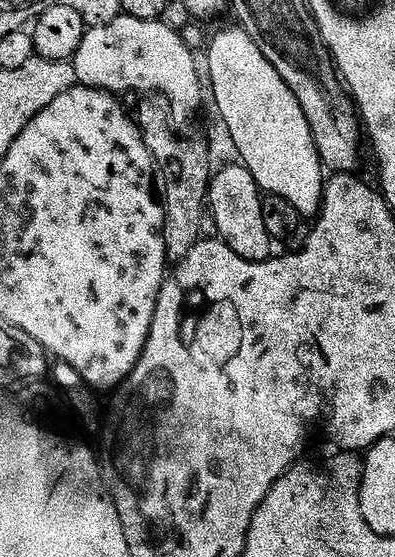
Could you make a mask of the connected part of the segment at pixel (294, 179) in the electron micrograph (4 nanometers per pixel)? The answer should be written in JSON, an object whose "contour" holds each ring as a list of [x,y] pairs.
{"contour":[[[232,26],[233,28],[225,28],[222,32],[217,32],[213,36],[213,41],[209,44],[209,76],[207,72],[207,80],[213,83],[213,100],[217,103],[217,112],[221,115],[221,120],[225,123],[225,128],[229,131],[229,136],[233,139],[233,144],[237,147],[240,163],[255,178],[255,182],[260,186],[262,193],[278,196],[279,198],[287,198],[287,202],[293,207],[294,213],[299,217],[309,216],[313,218],[321,211],[321,196],[325,192],[326,173],[323,171],[320,156],[317,153],[313,135],[311,134],[311,126],[307,122],[307,118],[303,114],[303,106],[299,106],[299,102],[295,98],[295,94],[291,94],[291,90],[287,86],[287,82],[283,82],[283,78],[279,78],[279,70],[275,70],[275,66],[271,66],[271,62],[267,62],[267,58],[263,58],[263,50],[259,50],[259,46],[255,46],[255,42],[251,42],[251,38],[240,26]]]}

